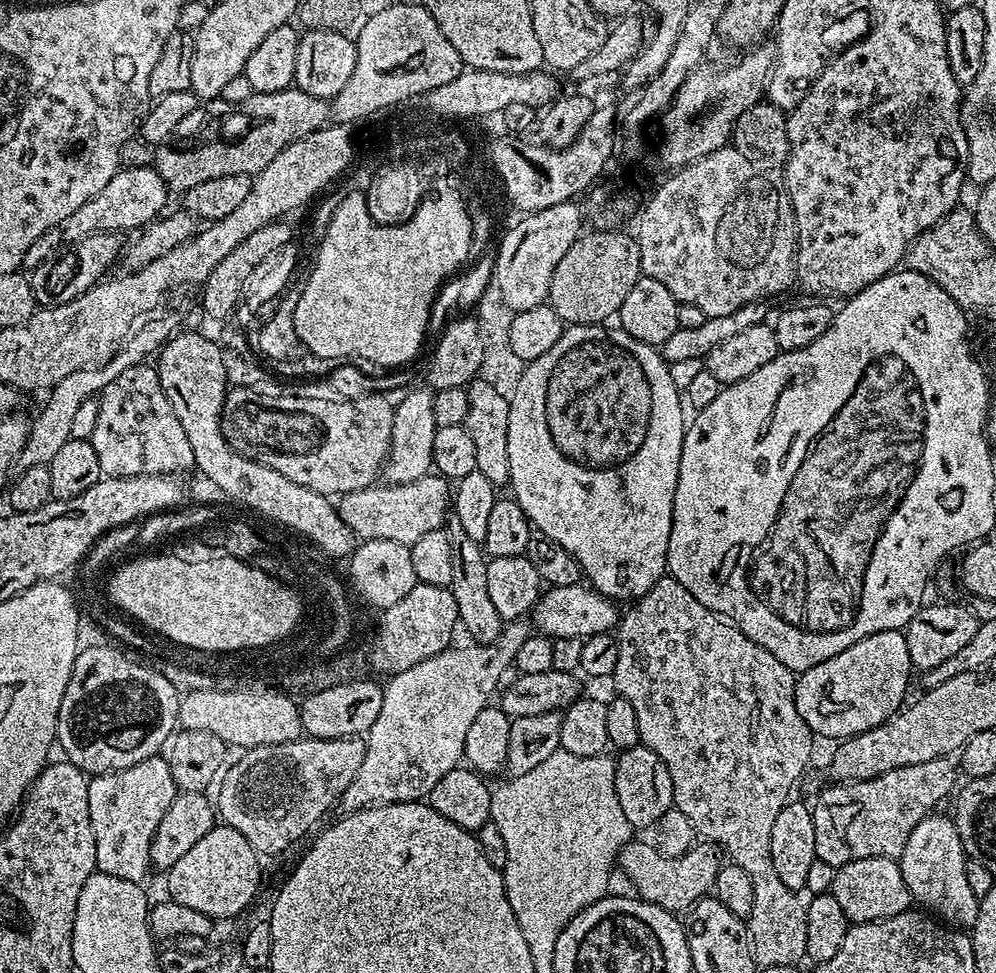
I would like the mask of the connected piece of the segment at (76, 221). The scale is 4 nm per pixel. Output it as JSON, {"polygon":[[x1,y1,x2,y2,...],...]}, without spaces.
{"polygon":[[155,167,121,168,114,174,114,178,110,178,110,182,106,182,106,186,102,186,102,190,98,190,98,194,94,194,94,198,89,198,83,206,78,206,78,210,74,210,74,214,70,214,70,218,62,225,63,239,75,242,99,232,135,233,151,224,165,211,164,203,168,199,168,188]]}

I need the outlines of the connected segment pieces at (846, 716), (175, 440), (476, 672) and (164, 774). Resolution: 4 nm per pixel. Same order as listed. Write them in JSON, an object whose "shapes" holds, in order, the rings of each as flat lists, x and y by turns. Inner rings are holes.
{"shapes":[[[903,631,870,634,842,650,842,654,834,654,834,658,826,658,826,662,818,662,818,666,810,666,810,670,796,676,798,714,817,737,825,736,831,742,847,740,900,711,912,675,914,669]],[[145,362,130,366,98,396,98,423,91,441,104,476,170,476,194,465,194,450,190,450,186,430,182,430,178,414,174,414,174,406,170,406,170,398,162,390,159,371,150,365]],[[521,618,518,620,507,621,503,625,500,639,497,644,476,644,472,648,456,648,450,646,444,652,434,654,434,658,426,658,426,662,418,662,418,666,410,666,410,670,402,670,397,676,391,677,383,685,384,697,382,698,382,711,378,713,378,718,374,718,374,726,370,726,370,730,366,734,366,754,362,758,362,766,358,766,358,774,354,774,354,782,350,782,350,786,346,786,346,790,341,794,336,802,335,811,340,816,349,816,358,810,366,810,367,808,377,808,378,806,390,806,391,804,401,804,402,802,423,801,430,794,430,790,434,790,434,785,441,780,442,774,450,774,450,770,461,767,464,760,464,747,466,746,466,733,470,730,474,717,479,714,483,708,489,707,492,695,495,697,499,689,499,674,503,668,511,665,515,661,518,650,522,647,522,642,526,642,526,638,534,635,534,625,531,619]],[[157,754,146,758,142,762,138,762,138,766,130,766,126,770,118,770,117,772,107,772,101,776,92,776,88,781,88,797,90,798,90,826,94,826,94,846,96,847,96,866,97,869,106,874,110,874,114,878,126,878,127,880,143,881,143,876,150,872,152,868,152,839,158,830,158,826,162,822,162,818,166,814,166,810,170,810,170,806,174,802,177,794,176,783,174,782,174,774,170,774,170,766,164,760,163,755]]]}

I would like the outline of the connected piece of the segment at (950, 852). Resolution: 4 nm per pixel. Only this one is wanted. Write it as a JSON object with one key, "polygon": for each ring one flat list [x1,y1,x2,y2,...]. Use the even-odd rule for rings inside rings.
{"polygon":[[940,815,922,818,922,822,914,826,910,842,906,842,906,850,902,850,898,863,902,878,906,878,906,886,917,905,925,904,920,906,957,930,970,930,978,918,980,901,966,882,966,857,958,838,956,821,951,815]]}

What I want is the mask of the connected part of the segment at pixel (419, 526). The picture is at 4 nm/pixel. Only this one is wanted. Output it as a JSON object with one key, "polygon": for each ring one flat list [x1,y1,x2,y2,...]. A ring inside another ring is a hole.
{"polygon":[[429,474,418,478,414,482,405,484,385,483,384,488,373,486,363,488,357,492,347,492,339,497,338,511,340,517,346,522,346,526,352,531,353,537,361,541,366,540,389,540,390,542,402,542,411,545,418,542,418,538,423,538,430,534,430,530,444,528,450,516,450,484,445,477,439,474]]}

